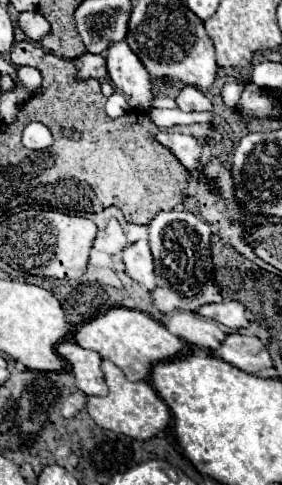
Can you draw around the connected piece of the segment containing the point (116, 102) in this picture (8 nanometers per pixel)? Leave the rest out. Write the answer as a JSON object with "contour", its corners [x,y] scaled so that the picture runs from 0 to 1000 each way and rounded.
{"contour":[[[404,190],[390,202],[383,202],[383,210],[376,210],[376,235],[390,239],[390,243],[426,243],[426,239],[440,239],[447,231],[461,231],[468,223],[461,223],[461,210],[447,206],[447,198],[433,198],[433,190]]]}

